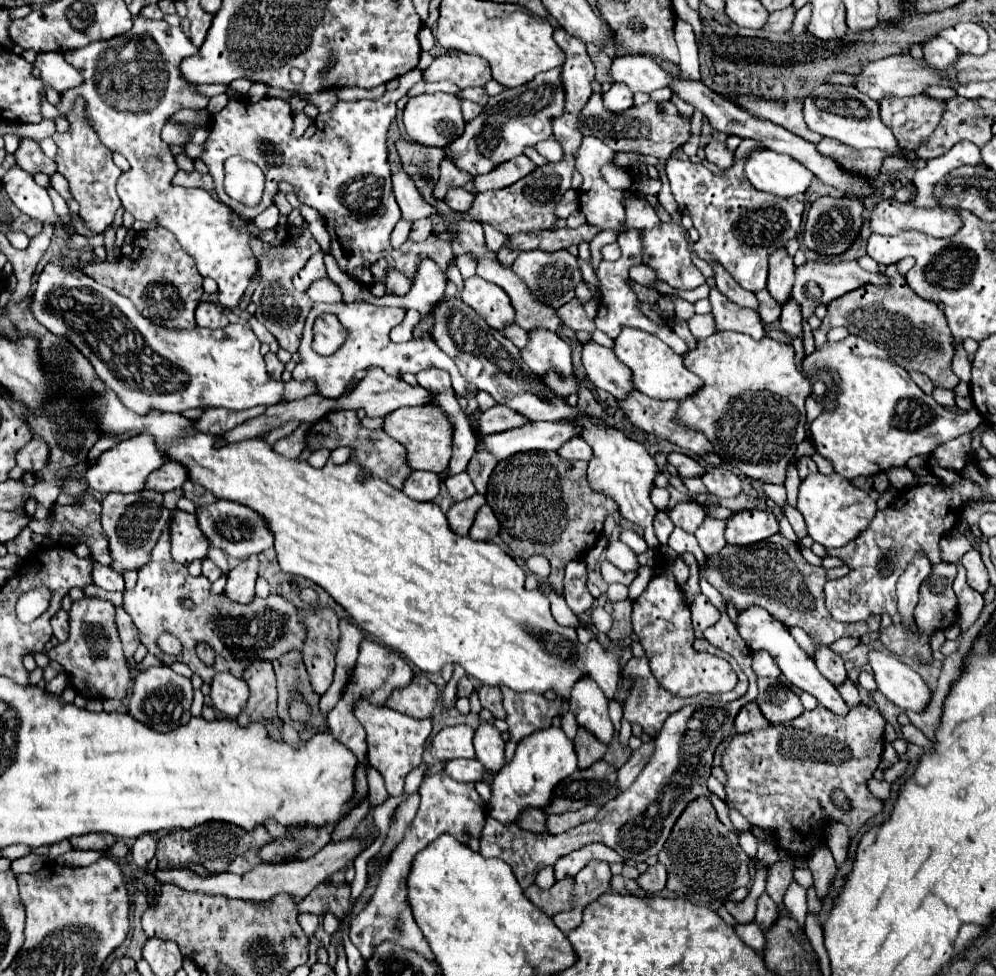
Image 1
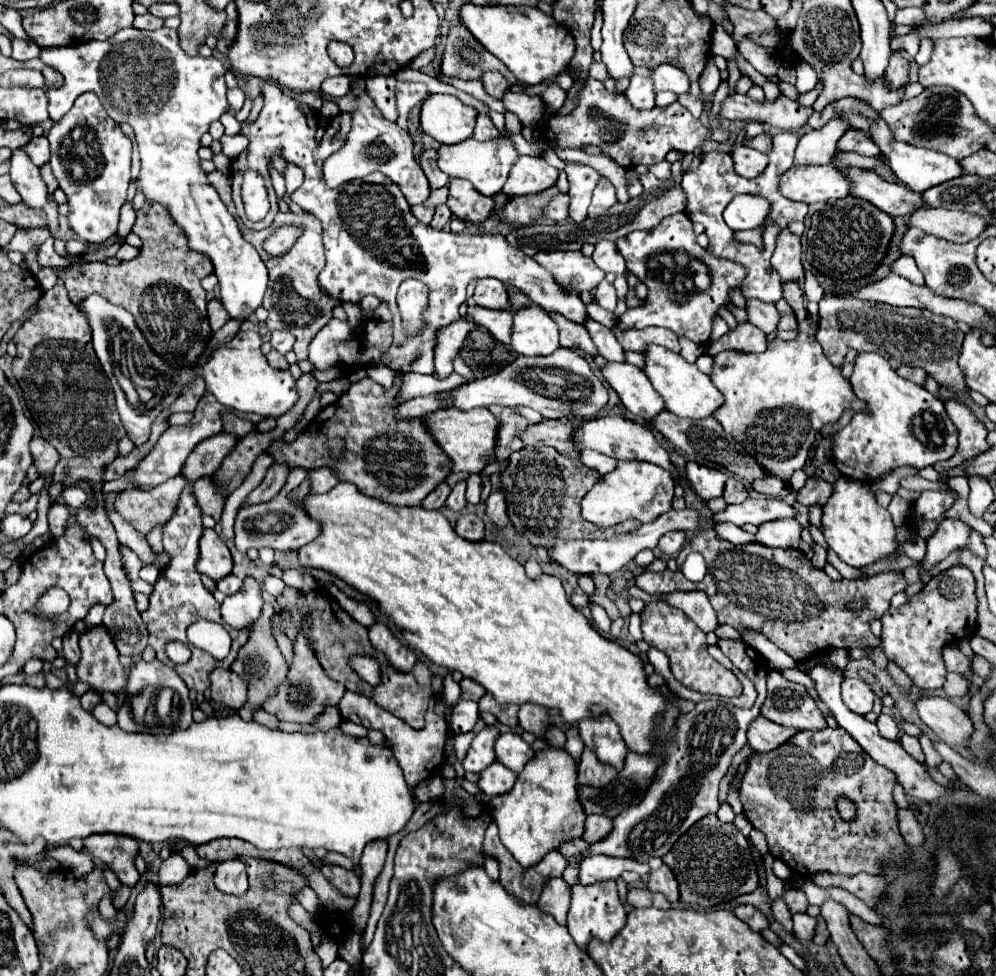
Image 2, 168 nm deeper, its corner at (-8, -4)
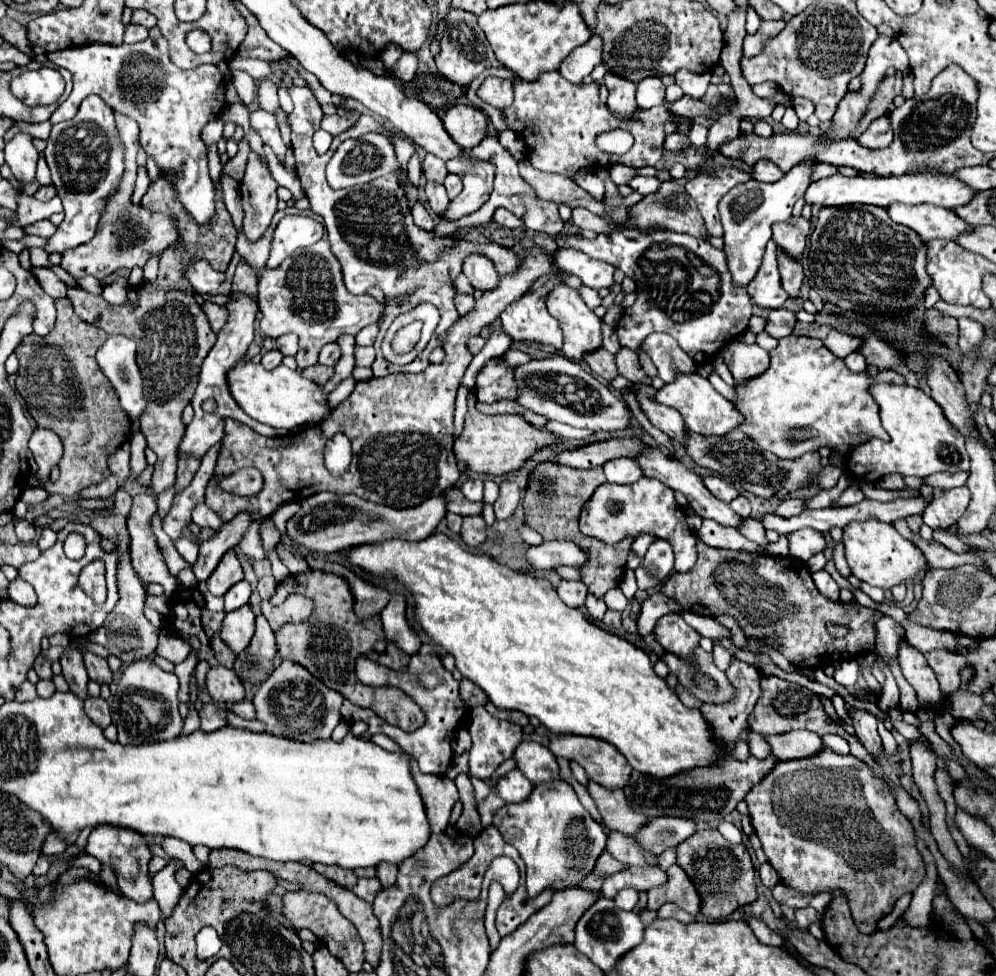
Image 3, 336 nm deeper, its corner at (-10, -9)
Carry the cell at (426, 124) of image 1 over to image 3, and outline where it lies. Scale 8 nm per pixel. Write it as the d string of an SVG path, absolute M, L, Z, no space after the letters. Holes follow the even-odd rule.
M454 104L442 118L444 130L464 150L474 148L486 136L486 114L474 106Z

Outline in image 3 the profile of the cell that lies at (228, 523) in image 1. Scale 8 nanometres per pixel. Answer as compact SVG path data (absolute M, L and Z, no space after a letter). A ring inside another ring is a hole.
M332 492L314 494L310 498L304 498L300 504L302 504L300 512L294 514L286 522L286 534L296 546L304 546L306 550L310 550L314 554L342 552L352 546L382 542L388 538L424 540L436 530L438 522L446 514L446 506L444 506L442 496L430 498L430 500L422 502L420 506L404 508L404 510L374 504L374 502L356 498L352 494L340 496L340 494L332 494Z

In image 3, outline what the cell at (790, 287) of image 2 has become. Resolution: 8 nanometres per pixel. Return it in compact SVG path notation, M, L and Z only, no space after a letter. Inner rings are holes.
M778 252L778 268L780 268L780 276L782 276L782 288L788 292L790 298L798 298L800 290L802 290L802 280L804 280L802 264L788 258L786 254Z

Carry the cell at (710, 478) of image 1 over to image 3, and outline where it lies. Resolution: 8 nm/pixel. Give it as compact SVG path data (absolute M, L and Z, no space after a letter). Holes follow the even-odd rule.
M740 494L740 498L734 498L732 502L730 502L730 506L732 506L732 510L736 510L736 514L740 514L740 516L750 516L750 502L748 502L748 498L746 496L742 496Z

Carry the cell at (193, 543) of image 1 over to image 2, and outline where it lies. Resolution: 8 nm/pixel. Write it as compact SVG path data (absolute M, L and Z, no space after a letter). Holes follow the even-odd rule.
M204 529L200 541L200 561L196 569L198 573L208 575L214 583L232 573L232 555L214 529Z

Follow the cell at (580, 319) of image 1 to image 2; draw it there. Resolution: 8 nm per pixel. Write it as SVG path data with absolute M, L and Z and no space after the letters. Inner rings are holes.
M588 321L586 323L586 329L590 333L590 337L594 339L596 347L598 347L598 353L608 359L608 361L614 361L614 363L624 363L626 357L624 357L624 347L618 343L618 339L614 337L612 329L596 323L596 321Z

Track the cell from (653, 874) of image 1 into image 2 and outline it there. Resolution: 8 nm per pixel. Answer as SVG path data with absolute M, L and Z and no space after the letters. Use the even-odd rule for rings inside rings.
M662 865L658 871L652 871L650 873L650 879L648 879L648 891L652 893L664 893L668 897L670 903L676 903L680 899L680 891L678 891L678 881L674 877L674 873Z

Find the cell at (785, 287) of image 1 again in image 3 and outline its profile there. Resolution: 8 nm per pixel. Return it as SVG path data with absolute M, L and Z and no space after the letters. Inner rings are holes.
M802 216L798 220L778 222L776 226L772 226L772 238L778 244L778 248L796 260L802 258L808 232L810 232L810 222L804 220Z

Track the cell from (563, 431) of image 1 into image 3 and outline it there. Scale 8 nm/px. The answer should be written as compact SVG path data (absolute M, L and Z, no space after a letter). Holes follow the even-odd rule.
M644 446L644 454L636 454L636 458L632 458L632 460L636 460L636 464L642 468L644 476L648 476L648 478L660 478L660 480L662 480L666 486L670 486L672 490L682 492L682 494L686 496L688 504L696 510L698 516L702 516L702 518L712 518L712 520L716 520L716 522L720 522L720 524L724 524L724 526L734 526L734 528L740 524L740 516L738 516L736 512L732 512L732 508L730 508L728 504L724 504L724 502L720 502L716 496L708 494L708 488L704 486L704 482L702 482L702 478L700 478L698 474L694 474L694 472L692 472L690 468L686 468L682 462L678 462L678 460L674 460L674 458L668 458L658 446Z

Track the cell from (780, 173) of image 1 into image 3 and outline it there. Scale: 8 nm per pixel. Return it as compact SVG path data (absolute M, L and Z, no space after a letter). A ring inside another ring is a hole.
M834 174L810 184L804 194L806 204L814 206L846 206L846 204L874 204L888 206L892 202L904 204L934 204L942 208L954 208L958 204L966 204L972 198L974 190L964 186L954 178L936 178L936 176L898 176L898 178L880 178L880 176L856 176L848 178L842 174Z

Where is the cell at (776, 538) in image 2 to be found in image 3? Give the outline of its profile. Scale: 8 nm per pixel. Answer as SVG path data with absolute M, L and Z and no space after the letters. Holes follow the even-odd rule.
M812 528L796 530L796 532L788 534L788 554L792 558L798 558L798 560L806 562L814 554L822 552L824 546L826 546L826 538Z

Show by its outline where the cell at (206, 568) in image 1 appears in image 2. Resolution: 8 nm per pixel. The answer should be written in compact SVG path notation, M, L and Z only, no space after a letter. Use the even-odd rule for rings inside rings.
M228 575L228 577L224 577L222 581L218 581L216 587L218 587L218 591L222 591L224 595L234 595L234 593L240 591L242 579L238 579L236 575Z

